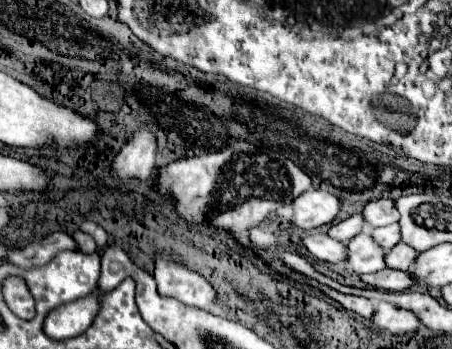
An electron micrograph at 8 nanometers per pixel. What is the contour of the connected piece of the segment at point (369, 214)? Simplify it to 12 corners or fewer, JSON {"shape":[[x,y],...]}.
{"shape":[[393,200],[369,202],[363,218],[369,228],[399,220]]}

